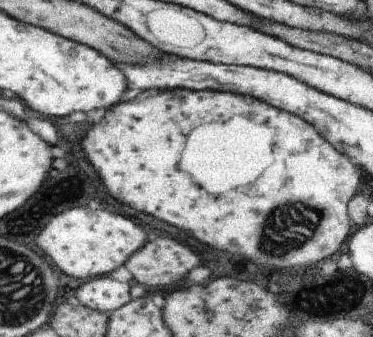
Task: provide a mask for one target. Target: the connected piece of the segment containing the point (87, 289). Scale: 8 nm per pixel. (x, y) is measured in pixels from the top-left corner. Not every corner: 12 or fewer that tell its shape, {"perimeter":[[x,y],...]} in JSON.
{"perimeter":[[98,276],[76,292],[81,304],[112,313],[131,302],[131,282]]}

